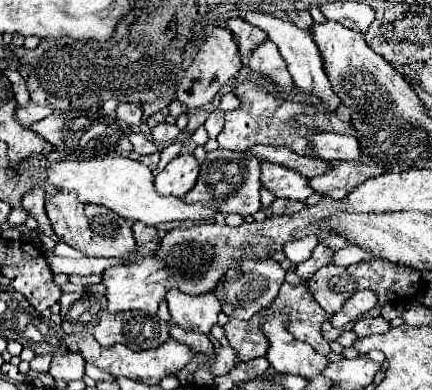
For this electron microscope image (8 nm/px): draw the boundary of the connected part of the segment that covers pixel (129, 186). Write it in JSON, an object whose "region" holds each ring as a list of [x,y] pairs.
{"region":[[[94,158],[94,160],[84,160],[84,162],[52,162],[44,170],[46,182],[56,186],[58,190],[72,190],[80,196],[80,202],[84,204],[100,204],[110,210],[114,210],[118,216],[134,222],[140,220],[150,226],[158,226],[164,222],[174,222],[174,220],[210,220],[216,212],[210,208],[204,208],[200,204],[186,204],[182,198],[174,196],[160,196],[154,190],[154,176],[148,166],[134,162],[130,158]]]}

